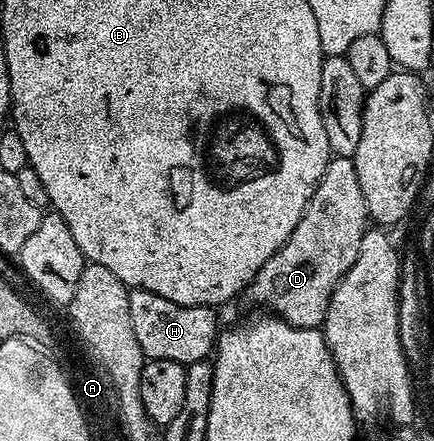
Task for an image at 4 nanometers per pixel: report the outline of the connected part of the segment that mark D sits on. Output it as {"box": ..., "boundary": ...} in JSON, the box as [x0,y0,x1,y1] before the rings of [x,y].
{"box":[247,158,370,328],"boundary":[[[330,158],[299,225],[295,225],[291,237],[261,266],[247,288],[247,295],[290,327],[320,328],[325,322],[331,293],[335,293],[347,269],[355,265],[359,245],[370,223],[367,201],[363,189],[359,189],[359,173],[355,173],[352,159]]]}

